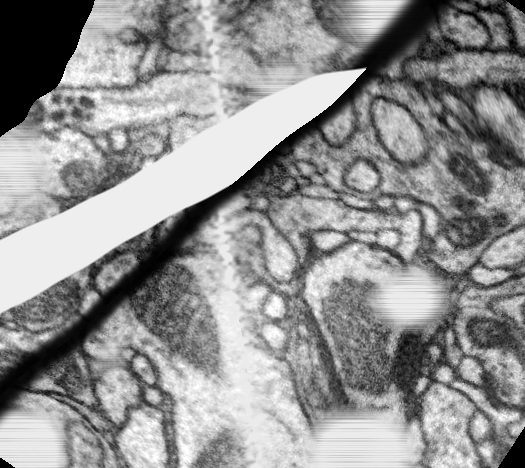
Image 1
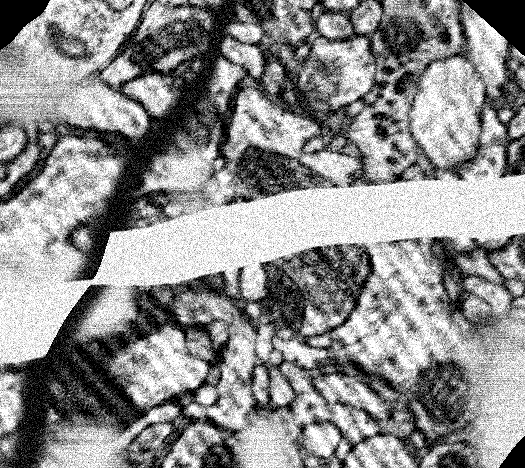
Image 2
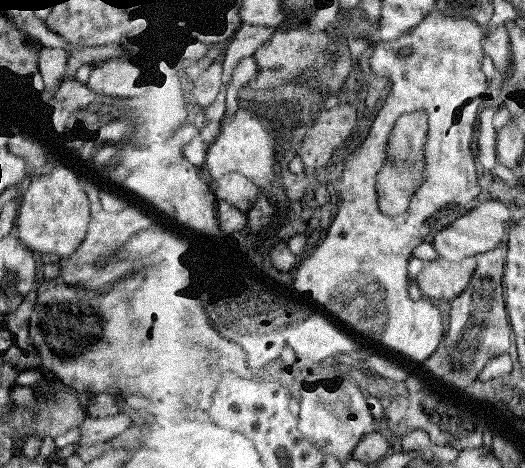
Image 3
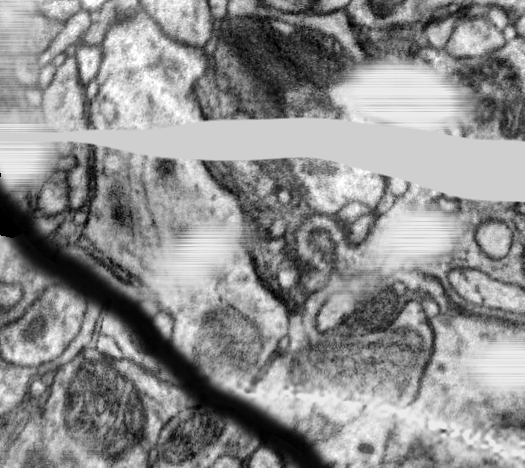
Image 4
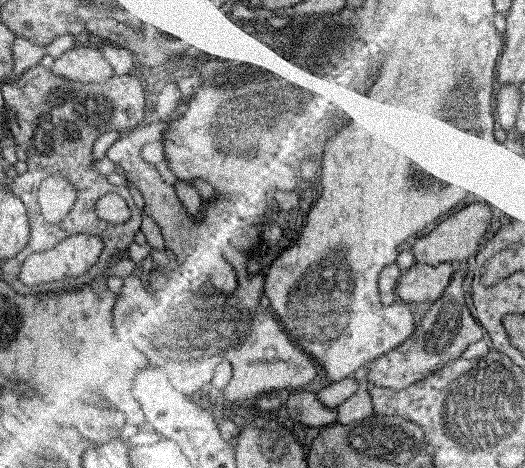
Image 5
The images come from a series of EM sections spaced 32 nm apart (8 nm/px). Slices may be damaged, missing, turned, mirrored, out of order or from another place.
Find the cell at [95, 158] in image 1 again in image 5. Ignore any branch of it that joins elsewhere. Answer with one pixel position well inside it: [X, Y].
[268, 458]

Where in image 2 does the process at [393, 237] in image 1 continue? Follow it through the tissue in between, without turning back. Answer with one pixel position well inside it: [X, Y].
[207, 394]

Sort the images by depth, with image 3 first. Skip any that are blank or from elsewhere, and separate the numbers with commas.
3, 2, 4, 5, 1

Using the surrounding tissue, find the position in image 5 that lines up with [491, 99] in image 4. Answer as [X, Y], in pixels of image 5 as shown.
[65, 122]

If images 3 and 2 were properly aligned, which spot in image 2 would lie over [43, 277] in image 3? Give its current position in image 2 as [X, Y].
[426, 442]

